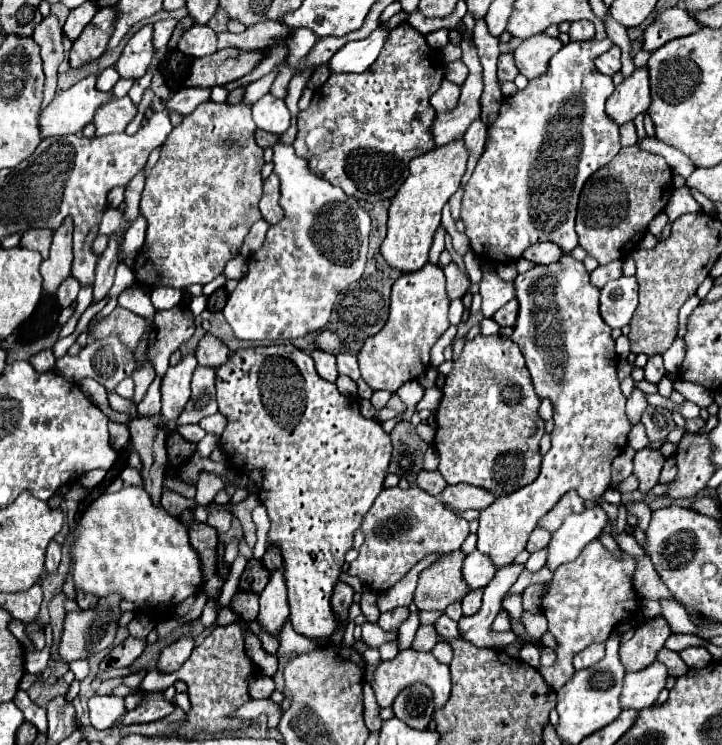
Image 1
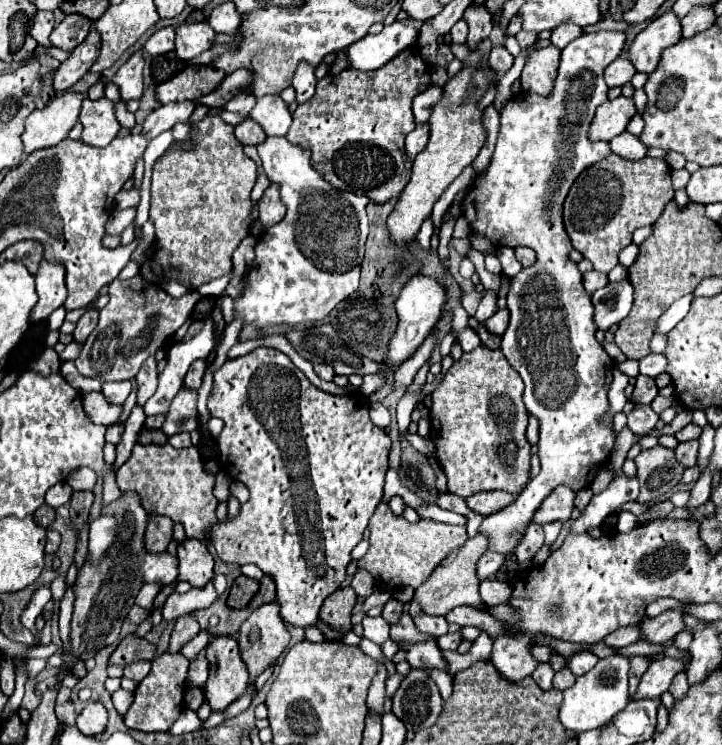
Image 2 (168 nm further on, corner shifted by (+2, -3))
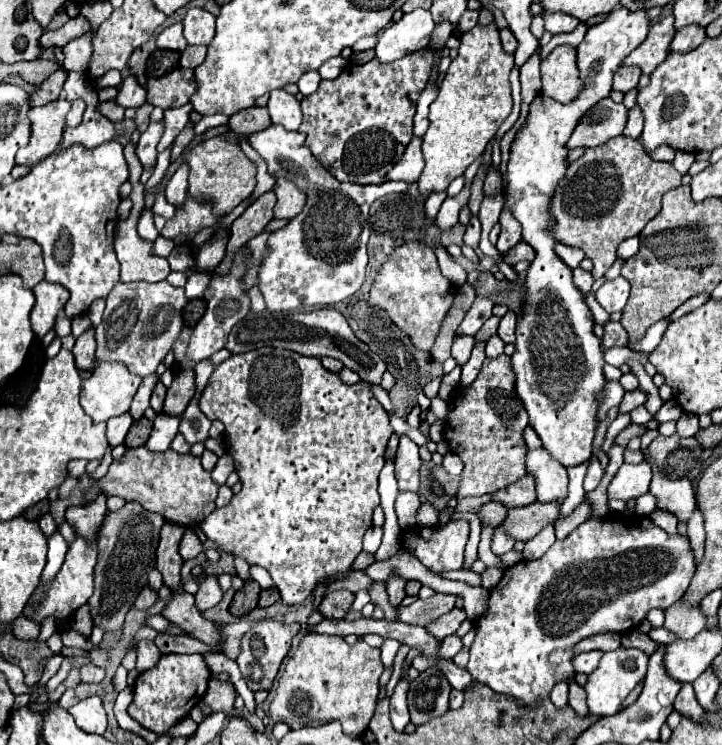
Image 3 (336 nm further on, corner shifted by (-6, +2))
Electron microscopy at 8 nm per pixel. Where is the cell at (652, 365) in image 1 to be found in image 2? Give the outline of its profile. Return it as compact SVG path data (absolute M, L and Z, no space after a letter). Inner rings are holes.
M638 375L632 401L634 401L636 405L646 405L646 403L652 403L652 399L654 399L656 395L658 395L656 381L654 381L652 377L648 377L648 375Z

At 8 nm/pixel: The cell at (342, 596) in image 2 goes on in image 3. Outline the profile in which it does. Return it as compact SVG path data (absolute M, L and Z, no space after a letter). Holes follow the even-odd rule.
M334 590L334 592L328 592L324 596L324 602L320 602L318 610L320 614L324 614L324 618L344 618L346 612L350 610L354 602L354 594L348 592L348 590Z

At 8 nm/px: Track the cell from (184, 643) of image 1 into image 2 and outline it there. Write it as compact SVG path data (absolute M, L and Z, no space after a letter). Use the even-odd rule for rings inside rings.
M184 615L184 617L176 619L168 653L172 653L172 655L174 655L174 653L180 653L180 649L182 649L188 641L192 641L198 633L200 633L200 627L198 627L198 623L196 623L196 619L194 619L192 615Z

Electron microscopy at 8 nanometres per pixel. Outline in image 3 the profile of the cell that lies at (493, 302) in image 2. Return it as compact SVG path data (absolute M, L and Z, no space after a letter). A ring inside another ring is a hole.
M476 296L474 304L466 312L466 316L460 322L460 326L458 326L454 336L474 336L480 330L480 326L492 316L492 306L494 306L494 302L490 298Z

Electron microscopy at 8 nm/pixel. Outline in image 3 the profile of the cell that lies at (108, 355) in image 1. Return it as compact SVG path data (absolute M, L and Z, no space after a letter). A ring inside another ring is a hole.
M166 280L156 284L120 282L108 294L102 322L96 328L96 360L108 358L112 362L124 362L132 374L138 374L142 378L154 374L184 326L182 308L186 302L188 298L184 294L184 288L174 288Z

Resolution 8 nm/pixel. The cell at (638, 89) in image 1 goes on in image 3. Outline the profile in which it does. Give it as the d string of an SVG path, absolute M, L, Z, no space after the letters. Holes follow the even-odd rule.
M610 98L600 100L596 106L592 106L584 118L576 124L570 140L566 142L566 148L596 148L604 142L616 138L622 134L626 126L628 110L624 104L616 104Z

